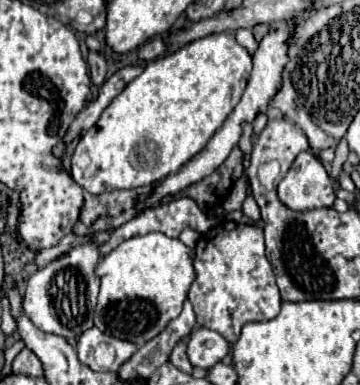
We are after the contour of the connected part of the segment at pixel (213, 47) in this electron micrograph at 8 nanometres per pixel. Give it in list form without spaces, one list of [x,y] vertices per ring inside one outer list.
[[[212,33],[196,39],[164,57],[146,63],[144,71],[132,79],[124,91],[104,109],[94,127],[82,133],[72,155],[72,177],[88,193],[106,193],[114,189],[136,189],[156,183],[198,155],[210,137],[224,125],[226,117],[238,105],[252,71],[252,57],[240,47],[232,33]]]

